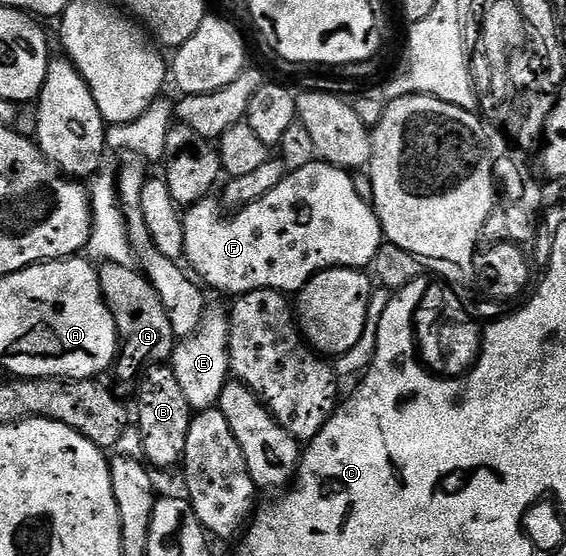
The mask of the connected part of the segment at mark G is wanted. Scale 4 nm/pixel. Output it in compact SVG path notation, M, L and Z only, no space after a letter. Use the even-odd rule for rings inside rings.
M111 262L98 269L97 279L117 329L119 353L115 359L116 369L140 371L164 363L172 355L175 339L171 332L171 320L167 320L167 312L149 279L136 269Z

